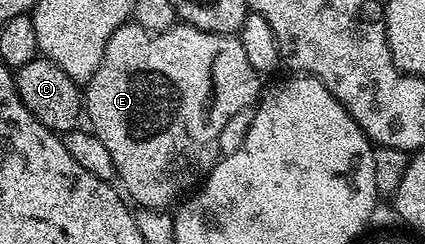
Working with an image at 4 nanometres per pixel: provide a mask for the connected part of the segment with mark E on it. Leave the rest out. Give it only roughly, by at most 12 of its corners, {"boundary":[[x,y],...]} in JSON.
{"boundary":[[120,25],[84,111],[139,208],[219,160],[204,139],[214,39]]}

